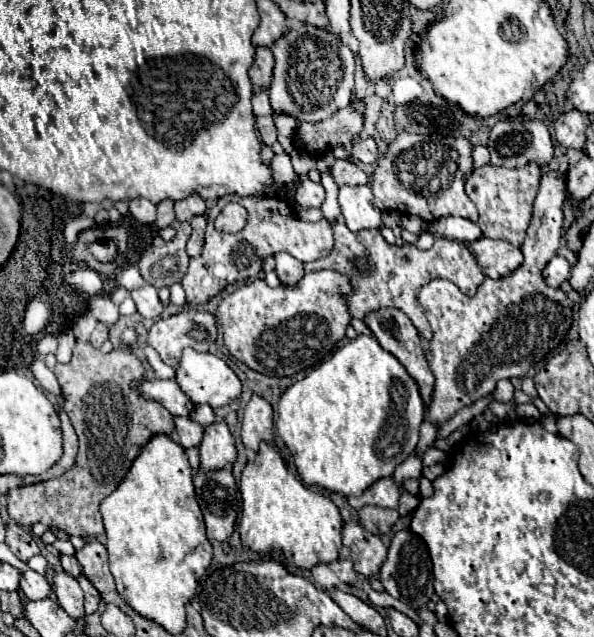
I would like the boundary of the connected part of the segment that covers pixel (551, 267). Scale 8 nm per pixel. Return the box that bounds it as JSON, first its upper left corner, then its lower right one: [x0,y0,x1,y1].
[543,255,571,287]

